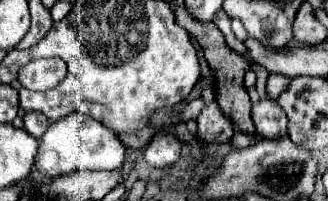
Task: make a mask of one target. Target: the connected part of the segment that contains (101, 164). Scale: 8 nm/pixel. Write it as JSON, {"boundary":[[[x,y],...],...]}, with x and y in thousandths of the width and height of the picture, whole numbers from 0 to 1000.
{"boundary":[[[220,557],[201,587],[183,587],[159,607],[140,657],[122,687],[122,736],[104,786],[104,826],[116,856],[128,856],[146,886],[207,876],[232,846],[366,846],[378,806],[378,716],[366,687],[329,647],[323,627],[305,627],[287,587]]]}

